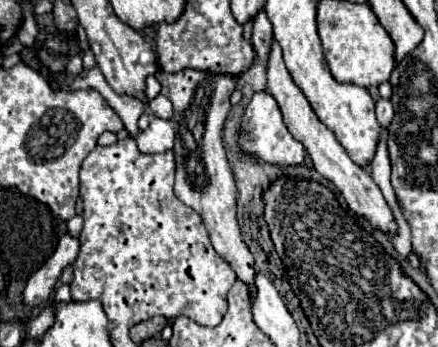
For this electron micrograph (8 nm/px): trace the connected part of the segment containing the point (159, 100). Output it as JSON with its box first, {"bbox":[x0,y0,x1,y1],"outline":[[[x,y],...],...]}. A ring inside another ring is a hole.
{"bbox":[150,96,172,120],"outline":[[[156,96],[154,100],[150,100],[150,112],[156,118],[170,120],[172,118],[172,102],[166,96]]]}

